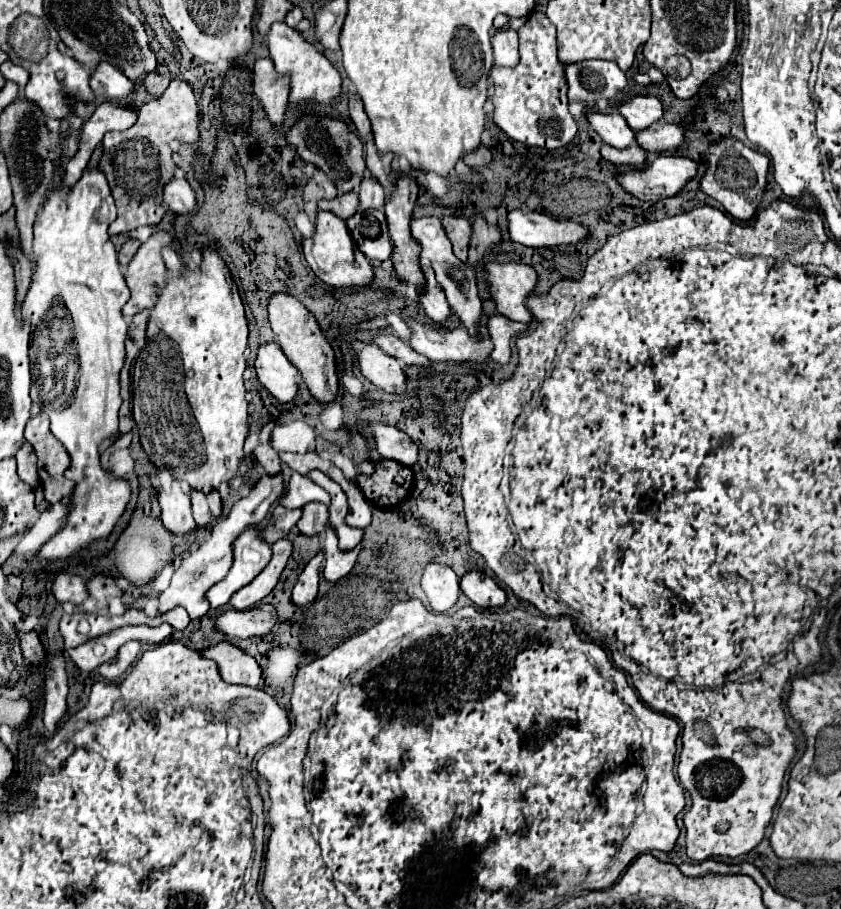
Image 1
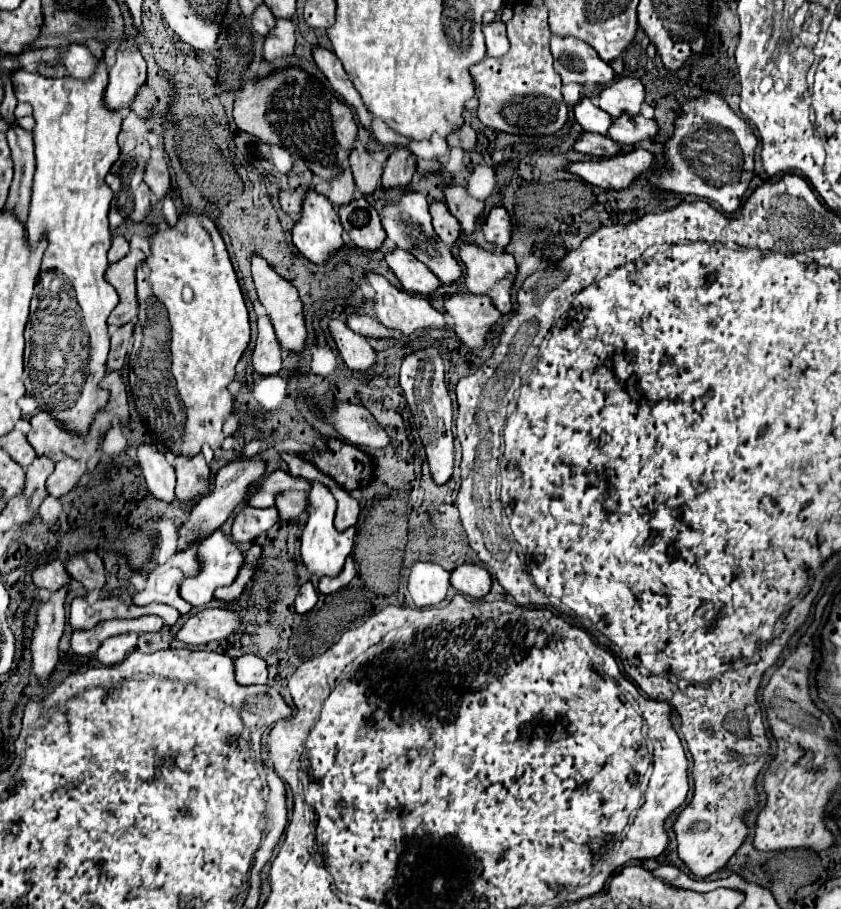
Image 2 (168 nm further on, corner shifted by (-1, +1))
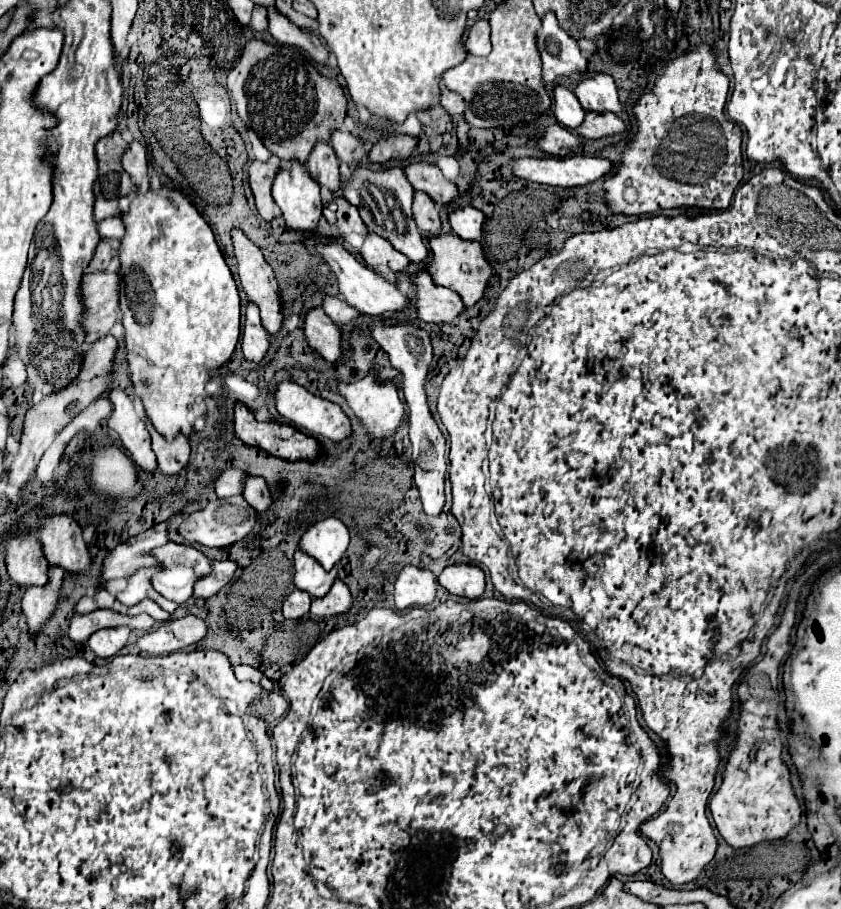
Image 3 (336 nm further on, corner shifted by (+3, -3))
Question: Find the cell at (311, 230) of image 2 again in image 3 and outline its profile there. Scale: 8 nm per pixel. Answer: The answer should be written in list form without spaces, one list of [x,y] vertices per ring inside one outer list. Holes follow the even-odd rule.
[[[299,161],[281,163],[273,181],[273,199],[279,205],[287,227],[293,231],[311,231],[321,217],[319,185]]]

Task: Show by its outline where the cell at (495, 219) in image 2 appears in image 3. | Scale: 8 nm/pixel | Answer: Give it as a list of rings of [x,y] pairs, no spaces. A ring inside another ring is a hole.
[[[469,205],[451,211],[447,215],[447,221],[449,221],[451,229],[455,231],[455,235],[459,235],[461,239],[473,239],[473,241],[477,241],[483,235],[485,217],[483,217],[481,211],[473,209]]]

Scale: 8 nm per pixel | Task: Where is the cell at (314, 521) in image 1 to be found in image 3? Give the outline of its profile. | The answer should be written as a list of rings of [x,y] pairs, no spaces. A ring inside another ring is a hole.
[[[247,475],[245,481],[243,481],[243,499],[253,507],[257,509],[259,513],[263,513],[269,505],[271,505],[271,493],[269,493],[269,487],[265,483],[265,479],[261,477],[253,477],[253,475]]]

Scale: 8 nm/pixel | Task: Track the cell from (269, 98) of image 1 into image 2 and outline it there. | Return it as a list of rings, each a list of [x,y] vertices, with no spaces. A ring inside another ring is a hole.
[[[277,19],[277,27],[267,35],[263,57],[273,63],[273,71],[289,67],[289,57],[295,55],[295,25],[289,19]]]

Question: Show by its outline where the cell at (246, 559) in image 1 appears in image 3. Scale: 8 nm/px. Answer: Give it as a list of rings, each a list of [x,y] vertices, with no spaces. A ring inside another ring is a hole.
[[[167,543],[149,555],[159,561],[159,569],[151,577],[153,589],[179,605],[193,595],[193,583],[211,571],[211,561],[189,545]]]

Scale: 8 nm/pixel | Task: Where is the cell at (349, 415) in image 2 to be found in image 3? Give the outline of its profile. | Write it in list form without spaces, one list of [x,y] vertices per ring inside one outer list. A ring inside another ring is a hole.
[[[281,381],[277,385],[277,389],[275,389],[275,407],[277,407],[281,417],[289,419],[295,427],[307,431],[309,435],[327,437],[331,441],[343,441],[351,433],[351,423],[349,423],[347,415],[339,409],[339,405],[309,393],[307,389],[303,389],[301,385],[297,385],[293,381]]]

